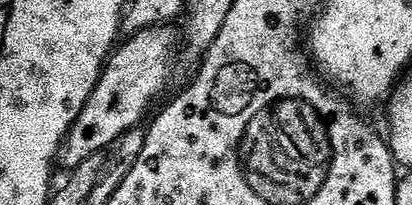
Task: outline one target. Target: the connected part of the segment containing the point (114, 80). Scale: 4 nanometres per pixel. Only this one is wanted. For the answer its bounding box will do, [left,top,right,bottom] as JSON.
[58,25,176,169]

